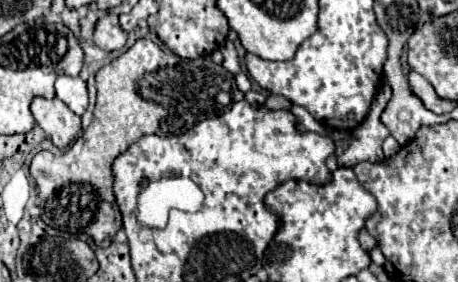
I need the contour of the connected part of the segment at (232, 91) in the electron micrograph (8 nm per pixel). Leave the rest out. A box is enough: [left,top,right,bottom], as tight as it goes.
[30,40,244,246]

